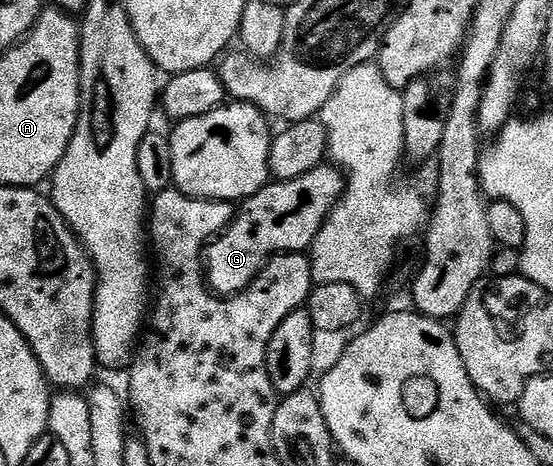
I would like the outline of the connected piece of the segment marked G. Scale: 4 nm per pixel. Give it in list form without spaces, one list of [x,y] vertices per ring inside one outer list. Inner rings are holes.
[[[320,165],[293,180],[268,182],[257,194],[242,200],[238,204],[235,218],[206,248],[205,274],[208,287],[220,297],[238,295],[263,272],[264,265],[271,260],[272,255],[306,252],[327,218],[331,216],[332,209],[343,198],[344,186],[345,176],[340,168],[334,165]]]

